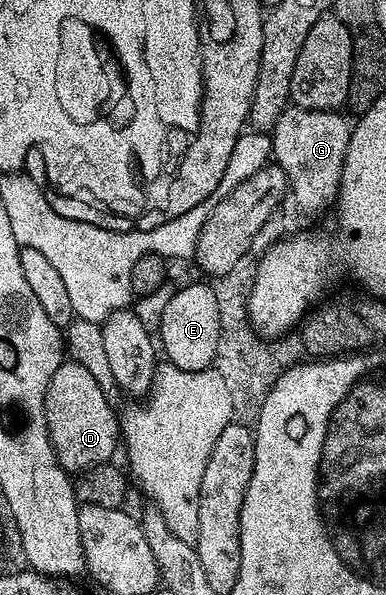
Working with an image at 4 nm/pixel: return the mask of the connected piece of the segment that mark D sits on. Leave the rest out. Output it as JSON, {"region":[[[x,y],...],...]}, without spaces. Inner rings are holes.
{"region":[[[67,359],[53,371],[43,400],[47,416],[47,430],[51,446],[55,448],[61,467],[68,474],[78,475],[91,465],[105,465],[112,460],[115,448],[121,445],[121,421],[116,406],[105,399],[97,379],[81,367],[81,363]]]}

